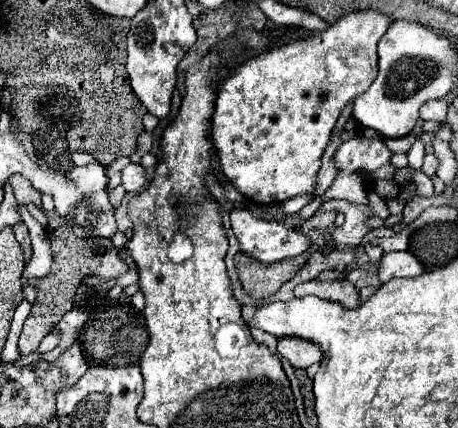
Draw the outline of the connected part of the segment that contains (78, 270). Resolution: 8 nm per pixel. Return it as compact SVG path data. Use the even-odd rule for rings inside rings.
M56 211L48 213L48 219L50 219L50 223L48 223L46 233L48 233L50 247L54 253L54 265L52 265L52 271L48 277L30 281L32 285L38 287L38 297L32 305L32 313L28 315L28 319L22 327L22 335L20 335L20 343L18 343L20 355L28 355L28 353L36 351L40 341L48 335L48 331L62 319L64 313L68 313L72 309L72 297L76 295L80 277L88 277L88 275L120 277L128 271L128 265L124 265L124 261L118 257L110 239L76 237L74 231L70 231L70 225ZM124 267L126 267L126 271L124 271Z

